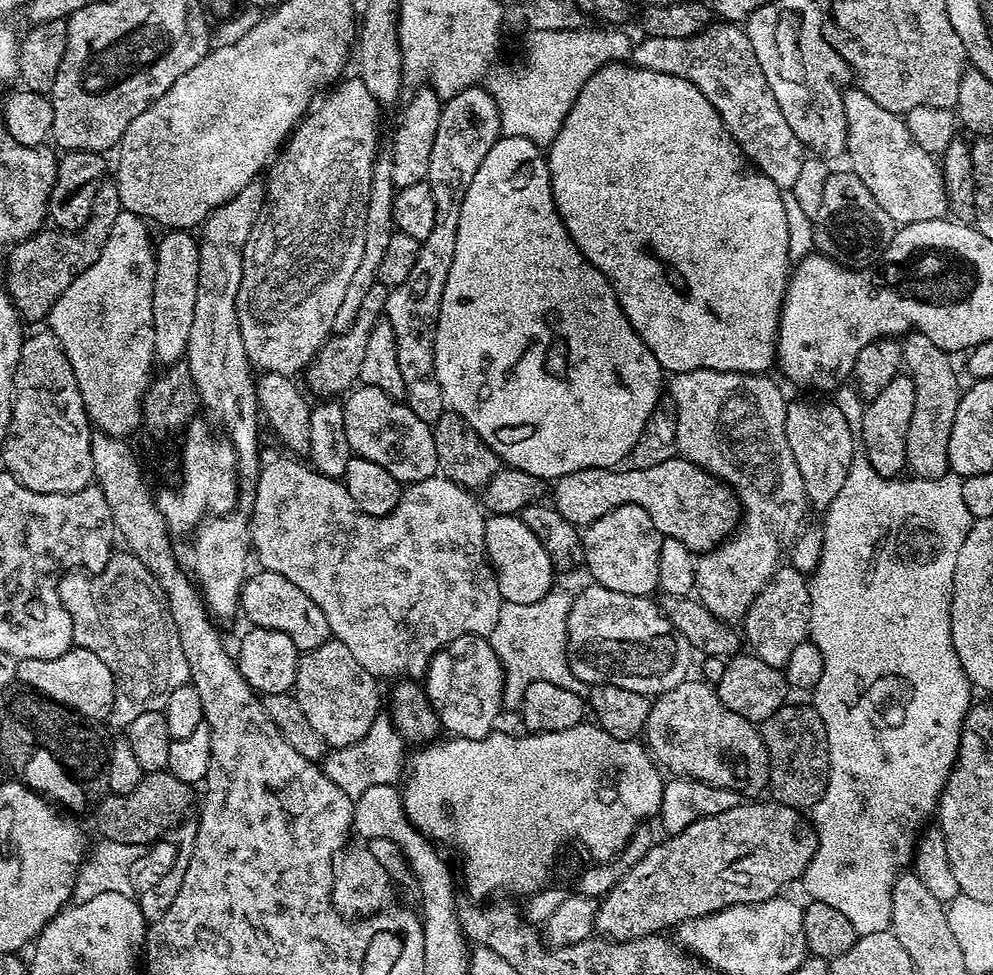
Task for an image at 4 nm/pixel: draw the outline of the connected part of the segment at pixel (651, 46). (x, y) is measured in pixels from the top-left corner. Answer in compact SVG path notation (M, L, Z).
M720 22L717 28L705 27L690 37L662 38L645 36L633 47L630 60L637 68L658 70L678 80L688 80L716 107L716 115L740 143L740 150L756 165L756 169L774 186L792 190L802 173L806 157L804 143L790 130L790 122L782 118L778 98L758 66L758 54L750 46L750 38L743 27Z

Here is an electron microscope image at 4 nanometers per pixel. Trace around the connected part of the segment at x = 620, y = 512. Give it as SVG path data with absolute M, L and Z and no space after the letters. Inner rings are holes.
M623 504L587 525L582 532L584 564L591 579L618 594L651 597L660 586L660 531L637 504Z

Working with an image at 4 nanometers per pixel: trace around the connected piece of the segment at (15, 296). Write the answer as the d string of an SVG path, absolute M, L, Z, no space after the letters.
M41 230L36 233L35 236L32 237L31 240L21 240L21 242L15 247L11 249L12 252L8 256L8 273L6 273L6 279L8 282L8 293L12 296L12 304L14 307L19 310L21 317L25 321L28 320L40 320L43 321L45 317L47 317L49 310L54 306L54 302L58 302L58 298L61 294L66 290L66 286L70 286L72 280L78 278L87 268L90 266L94 266L94 262L98 262L98 256L102 254L102 250L106 246L106 242L108 241L108 233L107 231L101 230L101 232L96 232L93 236L84 236L88 234L76 234L73 235L71 232L66 232L63 230L51 230L52 232L48 232L49 230Z

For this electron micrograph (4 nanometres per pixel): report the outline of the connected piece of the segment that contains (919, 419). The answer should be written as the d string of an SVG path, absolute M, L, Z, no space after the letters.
M912 334L907 337L908 342L903 343L905 369L912 375L916 382L916 402L914 418L910 422L910 430L907 434L907 467L921 479L937 480L938 477L949 473L949 440L950 430L953 429L954 416L957 413L961 398L964 393L964 386L960 384L957 370L954 368L955 360L949 353L942 352L935 346L930 338L919 334Z

